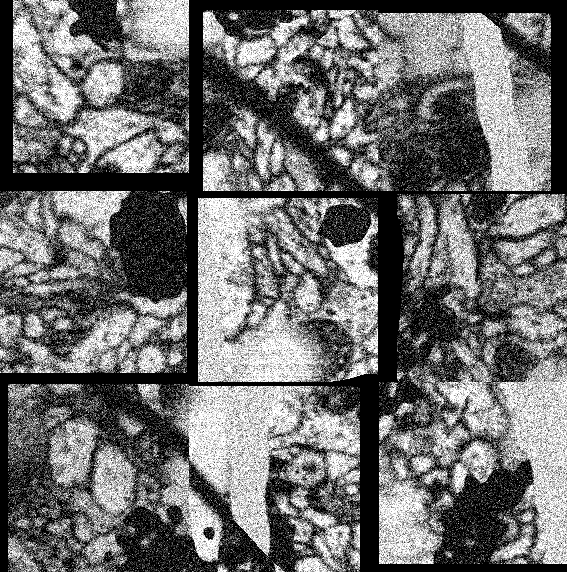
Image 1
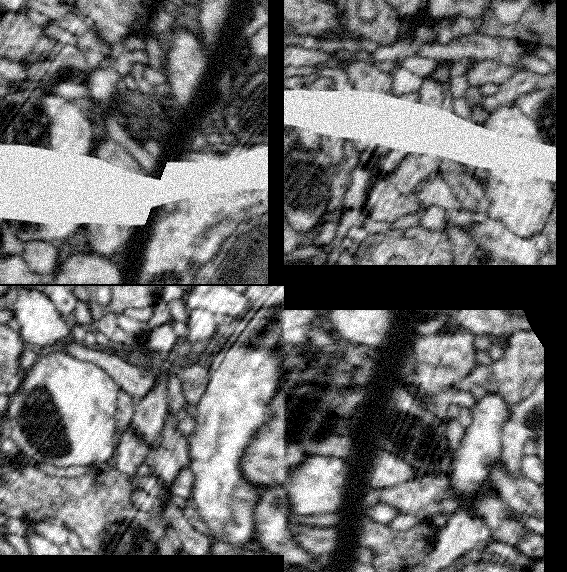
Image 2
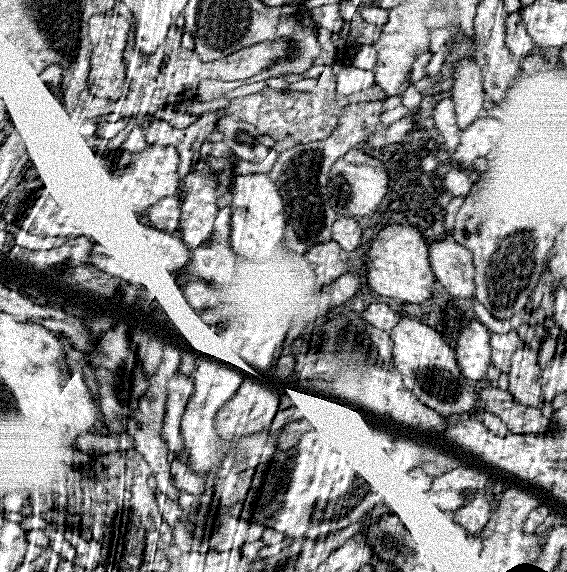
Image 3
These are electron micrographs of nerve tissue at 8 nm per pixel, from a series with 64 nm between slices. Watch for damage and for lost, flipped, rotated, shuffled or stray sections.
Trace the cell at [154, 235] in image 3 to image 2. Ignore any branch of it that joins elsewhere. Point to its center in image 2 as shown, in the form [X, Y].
[508, 241]

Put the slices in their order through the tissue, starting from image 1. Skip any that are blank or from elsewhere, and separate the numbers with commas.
1, 2, 3

